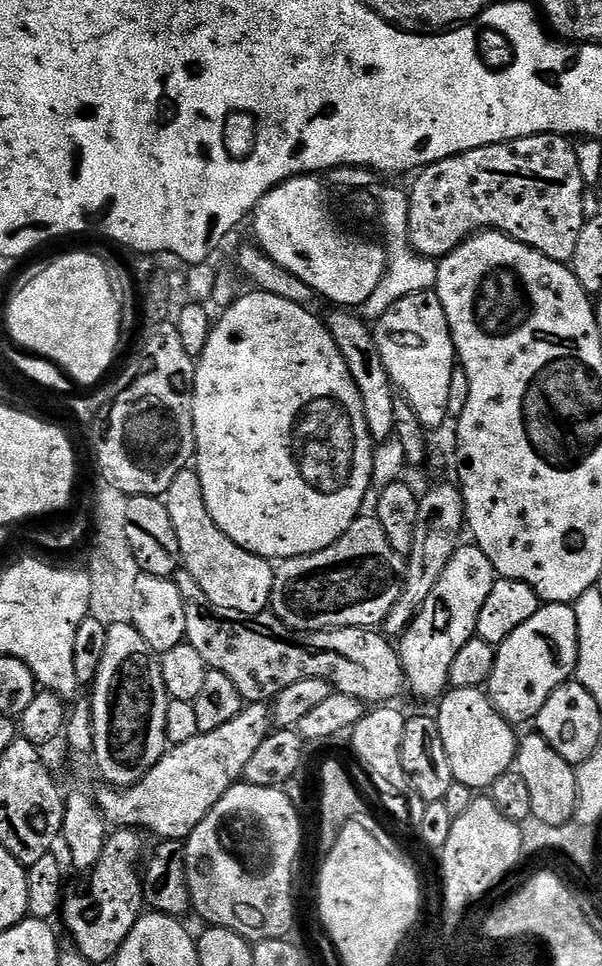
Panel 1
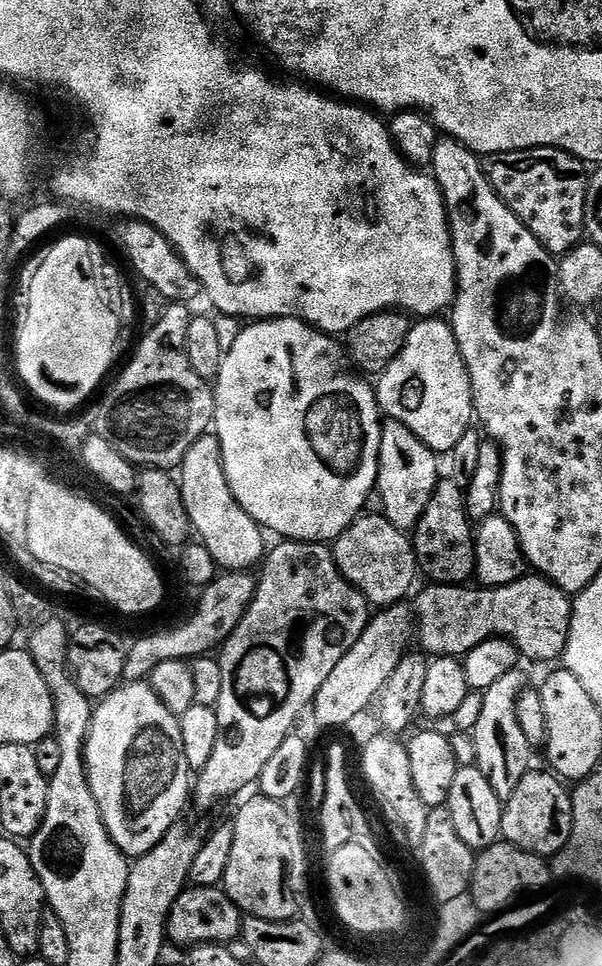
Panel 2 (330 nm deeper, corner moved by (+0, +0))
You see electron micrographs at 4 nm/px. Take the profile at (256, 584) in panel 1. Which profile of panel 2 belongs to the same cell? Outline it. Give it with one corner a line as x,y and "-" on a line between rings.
215,435
200,436
189,446
184,460
178,465
178,483
186,514
192,523
192,531
199,543
210,550
216,565
224,570
246,570
252,566
250,564
259,565
263,561
266,555
265,533
254,522
254,518
250,518
250,514
246,514
246,510
238,506
229,490
220,461
220,444

